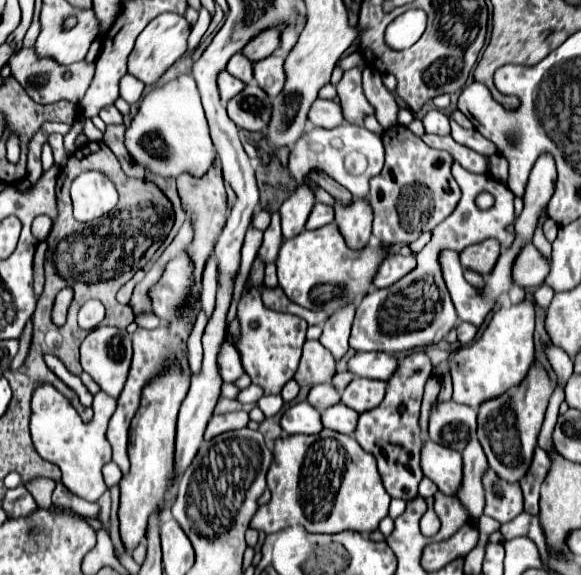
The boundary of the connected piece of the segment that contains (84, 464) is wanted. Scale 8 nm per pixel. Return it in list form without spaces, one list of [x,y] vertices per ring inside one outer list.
[[[42,384],[34,390],[32,396],[32,418],[30,432],[34,440],[34,448],[42,458],[56,464],[62,470],[62,484],[76,496],[96,502],[106,490],[106,482],[102,478],[102,466],[112,460],[112,448],[106,440],[106,426],[116,410],[117,400],[104,394],[102,390],[94,395],[92,422],[82,422],[74,406],[50,384]]]

